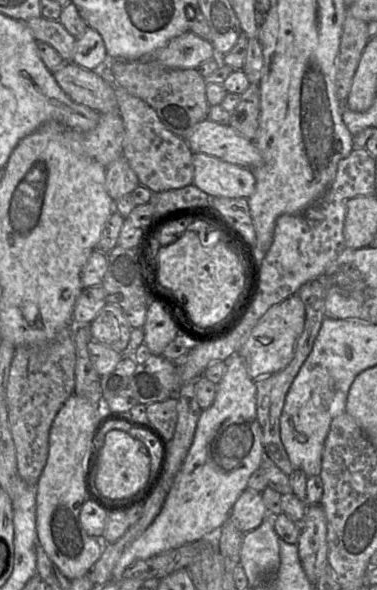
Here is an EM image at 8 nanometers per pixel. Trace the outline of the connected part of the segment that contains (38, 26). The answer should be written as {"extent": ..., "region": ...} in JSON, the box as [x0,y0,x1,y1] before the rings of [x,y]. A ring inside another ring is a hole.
{"extent":[25,16,76,62],"region":[[[39,16],[29,19],[25,24],[37,41],[52,46],[65,62],[72,62],[76,39],[59,20]]]}

